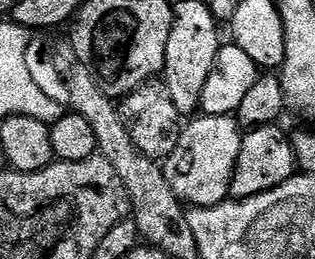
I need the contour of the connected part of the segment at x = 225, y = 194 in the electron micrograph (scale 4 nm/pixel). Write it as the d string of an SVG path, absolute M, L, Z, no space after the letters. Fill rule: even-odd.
M198 116L184 126L179 139L179 147L163 162L165 178L171 183L171 191L186 206L206 209L212 205L222 205L229 197L231 179L235 175L235 163L239 159L243 130L236 116Z

